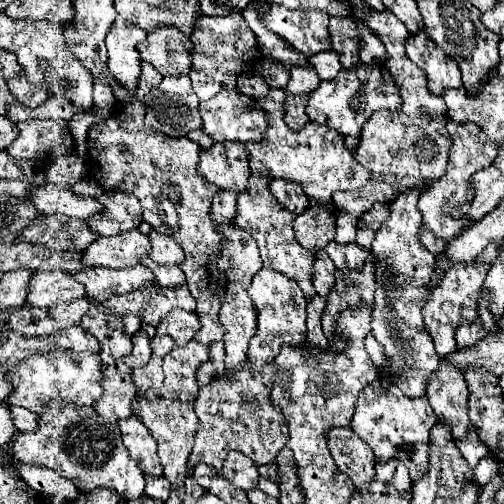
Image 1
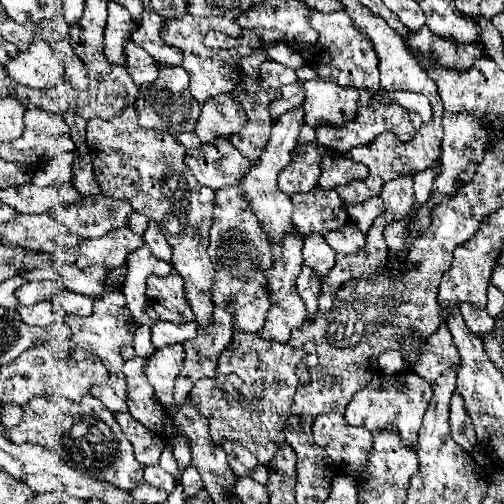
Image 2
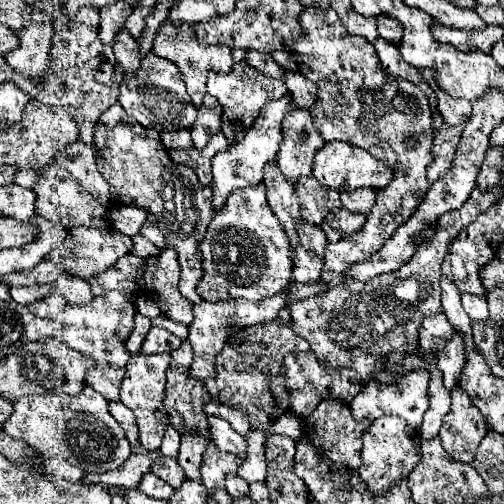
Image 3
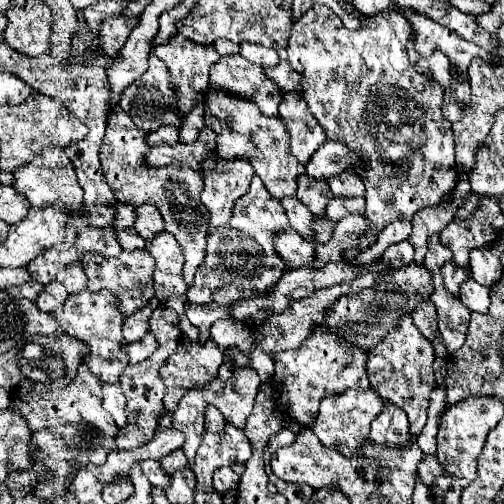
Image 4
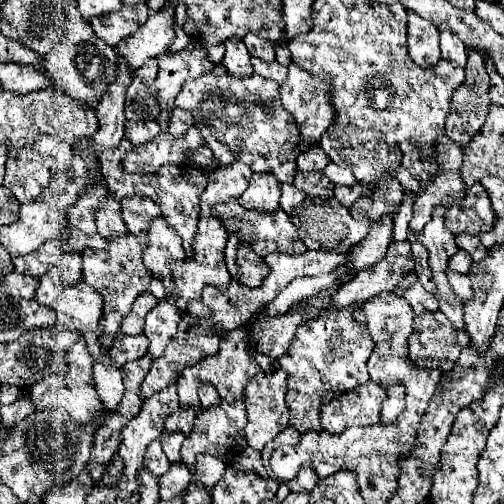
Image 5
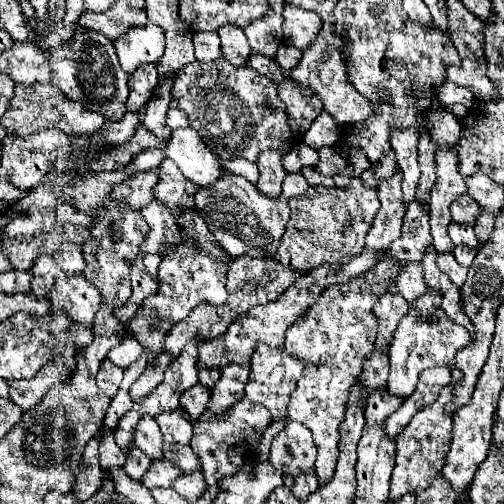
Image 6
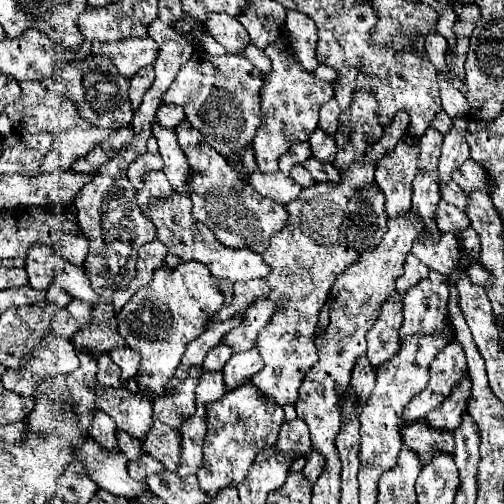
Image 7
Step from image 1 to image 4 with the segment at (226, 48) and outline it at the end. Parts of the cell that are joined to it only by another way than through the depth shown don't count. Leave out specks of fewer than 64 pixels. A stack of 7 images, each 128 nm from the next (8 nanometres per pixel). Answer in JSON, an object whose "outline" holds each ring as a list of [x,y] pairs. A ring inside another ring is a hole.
{"outline":[[[182,36],[170,40],[166,46],[154,48],[154,54],[166,64],[168,74],[170,74],[170,88],[176,92],[176,100],[178,100],[178,108],[184,114],[186,110],[190,112],[192,106],[196,106],[200,102],[200,92],[204,90],[204,84],[208,82],[210,76],[210,68],[220,60],[218,52],[214,46],[202,46],[196,44],[192,40],[186,40]]]}

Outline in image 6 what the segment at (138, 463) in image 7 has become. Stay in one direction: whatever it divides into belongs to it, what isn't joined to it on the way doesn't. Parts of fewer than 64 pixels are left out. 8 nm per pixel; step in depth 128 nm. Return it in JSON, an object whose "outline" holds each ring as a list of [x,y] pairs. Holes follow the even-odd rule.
{"outline":[[[154,460],[140,482],[146,488],[168,488],[172,486],[172,480],[176,480],[176,476],[180,474],[182,472],[176,470],[174,464],[168,464],[168,460]]]}

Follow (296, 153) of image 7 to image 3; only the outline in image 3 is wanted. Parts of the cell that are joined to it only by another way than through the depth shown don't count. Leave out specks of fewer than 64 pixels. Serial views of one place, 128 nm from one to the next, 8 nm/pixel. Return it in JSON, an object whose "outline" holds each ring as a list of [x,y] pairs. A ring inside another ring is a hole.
{"outline":[[[326,142],[314,156],[312,176],[326,188],[350,192],[352,188],[384,188],[384,184],[392,180],[392,168],[388,168],[388,164],[380,164],[380,160],[358,146],[346,142]]]}

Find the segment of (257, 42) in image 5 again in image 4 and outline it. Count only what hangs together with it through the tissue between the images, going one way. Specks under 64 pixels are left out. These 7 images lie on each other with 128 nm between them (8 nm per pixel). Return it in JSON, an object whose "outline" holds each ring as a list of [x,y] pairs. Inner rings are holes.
{"outline":[[[244,42],[244,44],[240,44],[240,54],[242,54],[244,58],[248,58],[250,62],[260,64],[260,66],[278,64],[278,54],[276,54],[276,50],[268,50],[268,48],[260,46],[260,44]]]}

